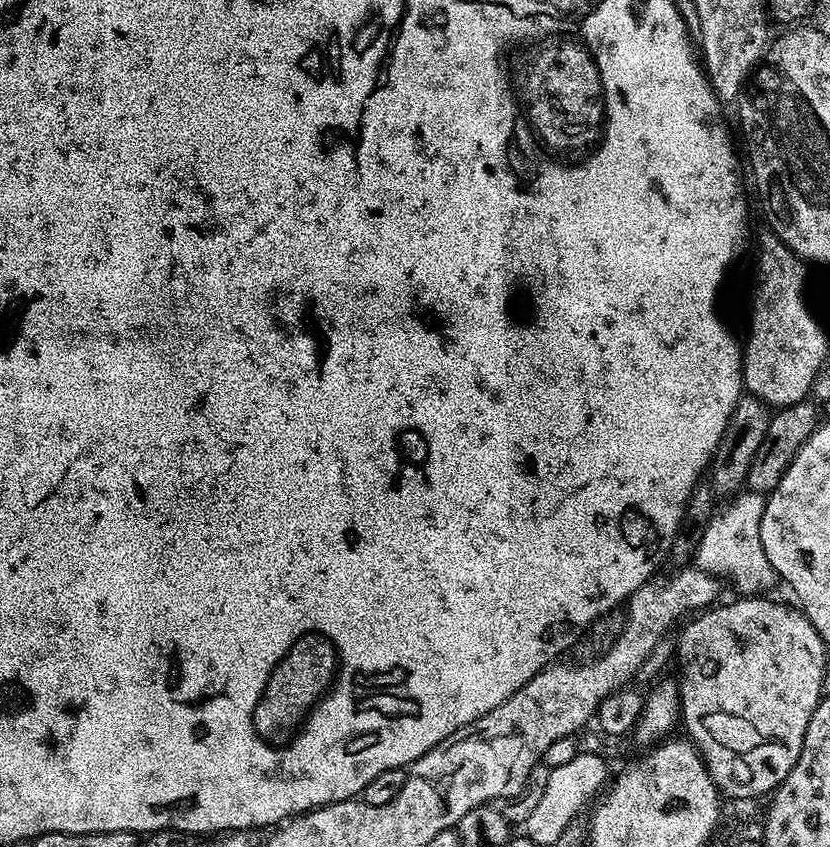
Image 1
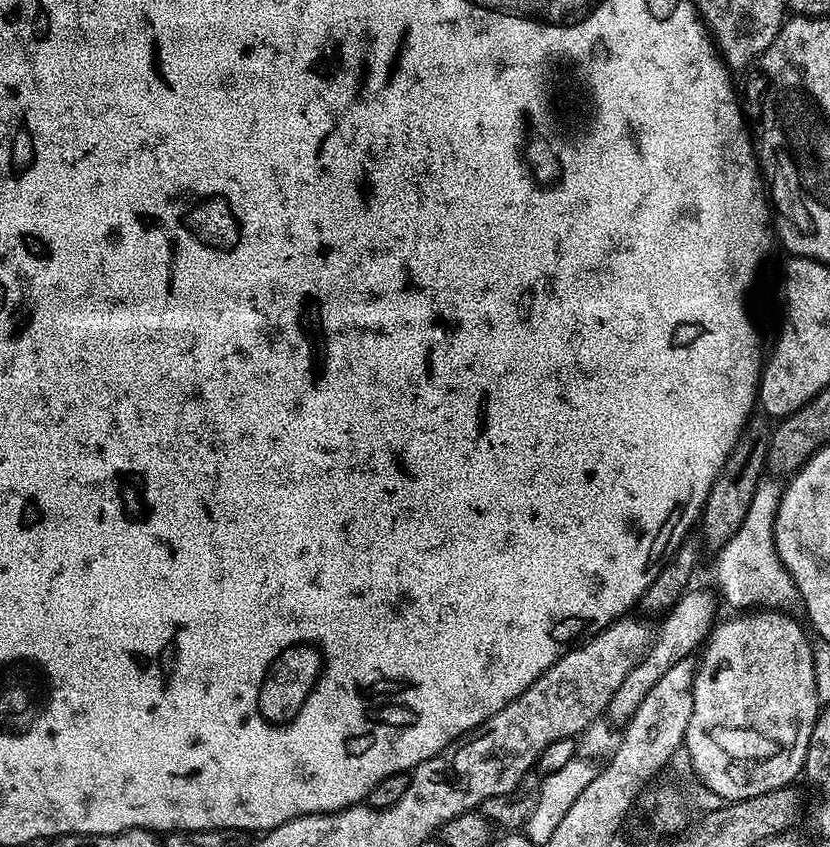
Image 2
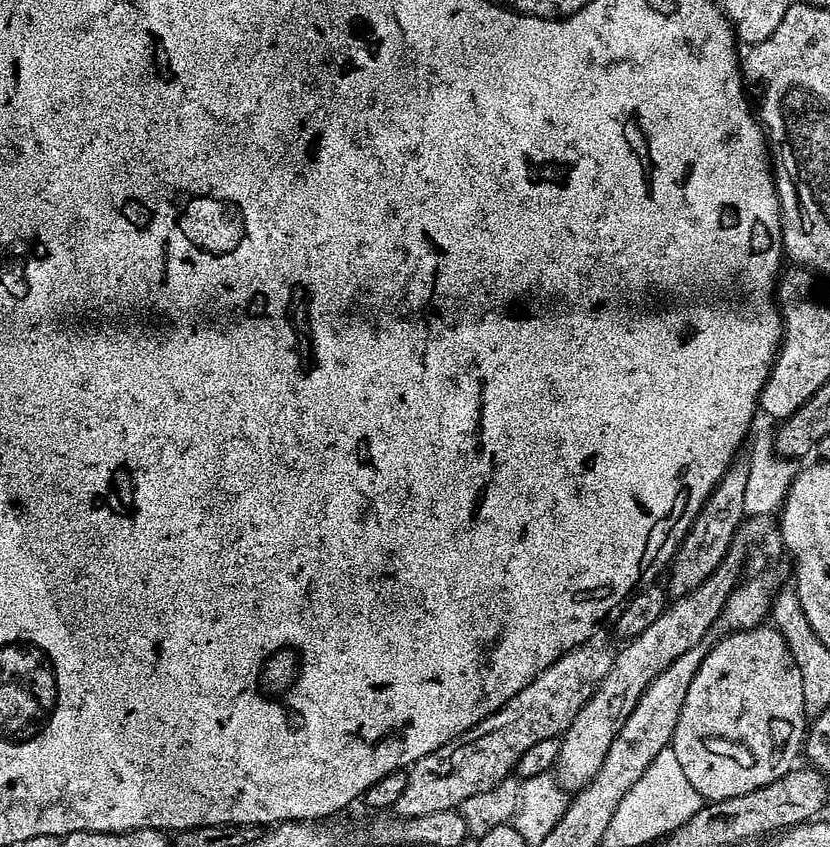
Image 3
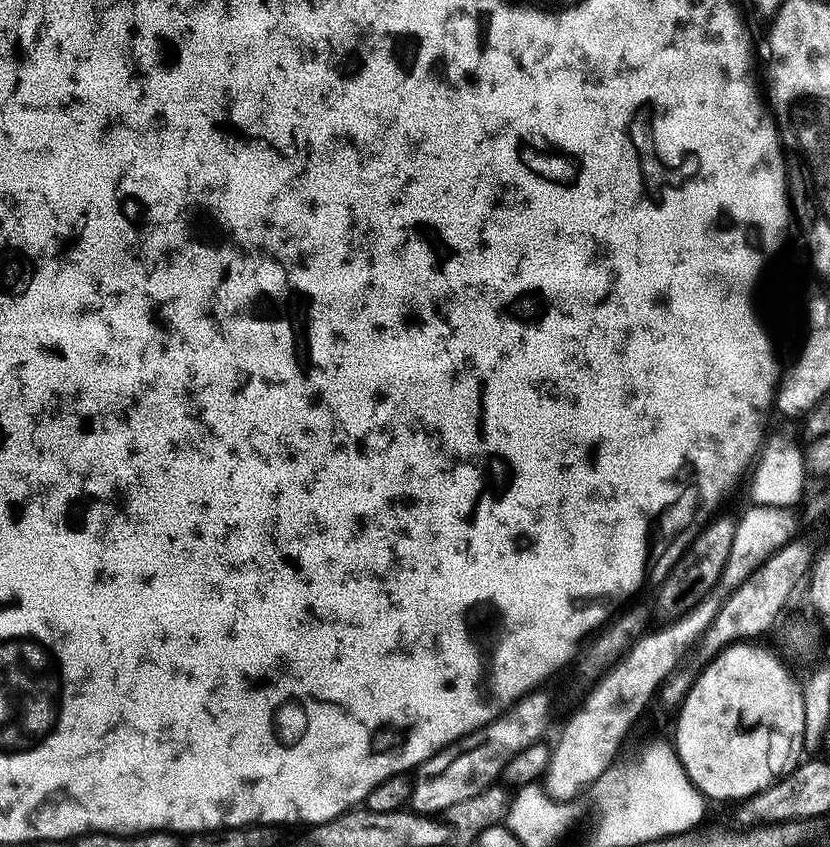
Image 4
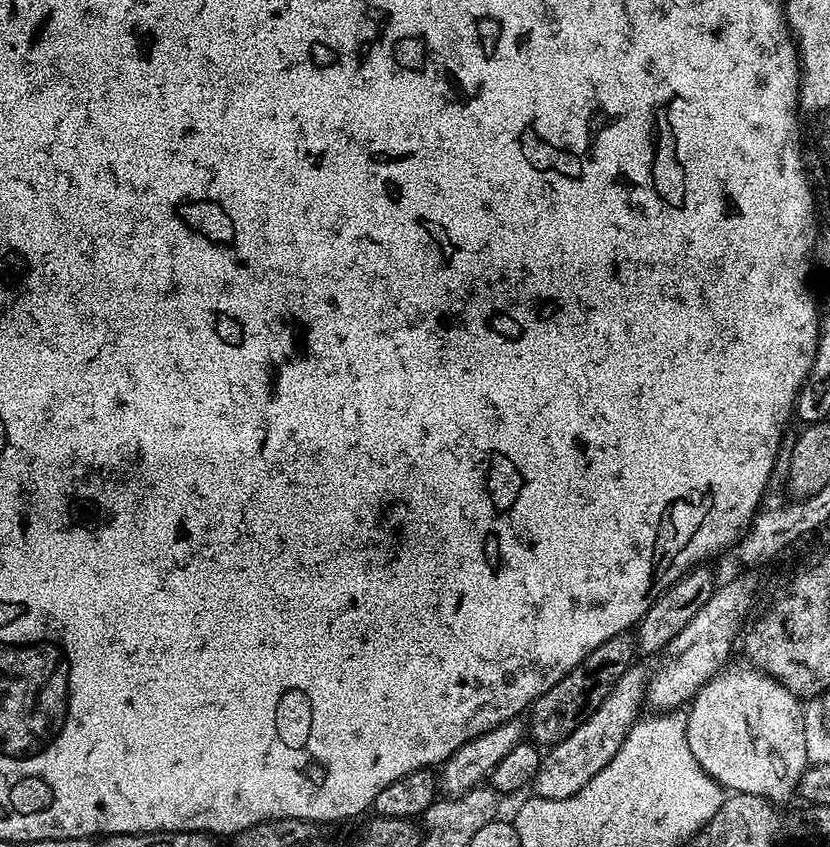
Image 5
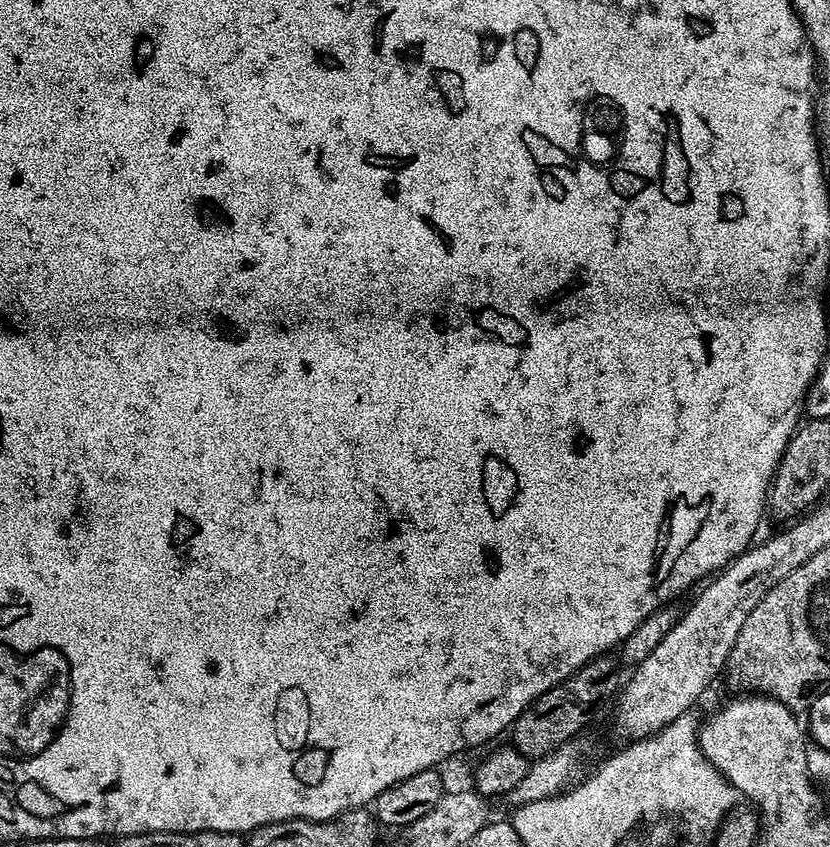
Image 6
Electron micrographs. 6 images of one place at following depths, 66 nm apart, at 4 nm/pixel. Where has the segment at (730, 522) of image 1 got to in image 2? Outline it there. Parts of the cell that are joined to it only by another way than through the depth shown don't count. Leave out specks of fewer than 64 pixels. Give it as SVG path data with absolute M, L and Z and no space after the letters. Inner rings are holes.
M766 478L757 481L756 488L747 504L739 526L733 529L721 548L714 576L721 596L734 610L750 610L764 607L768 610L782 610L796 604L799 592L791 574L777 556L773 542L773 519L780 504L781 489L775 481Z

